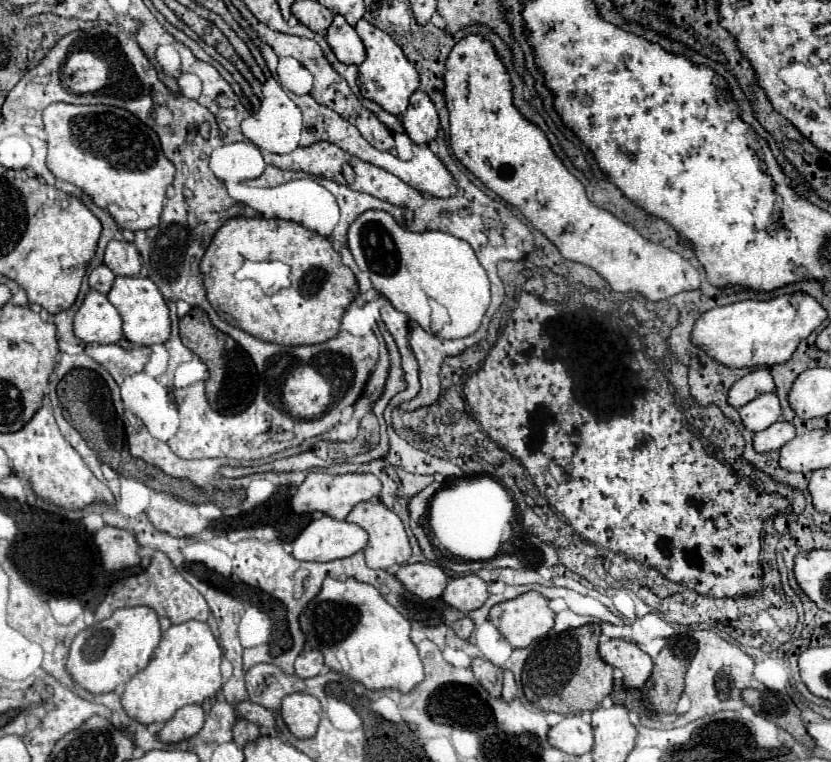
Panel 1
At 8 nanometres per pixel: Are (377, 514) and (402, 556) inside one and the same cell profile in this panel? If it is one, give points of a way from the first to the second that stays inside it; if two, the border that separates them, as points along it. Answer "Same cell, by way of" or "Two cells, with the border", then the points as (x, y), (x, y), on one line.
Same cell, by way of (379, 529)

